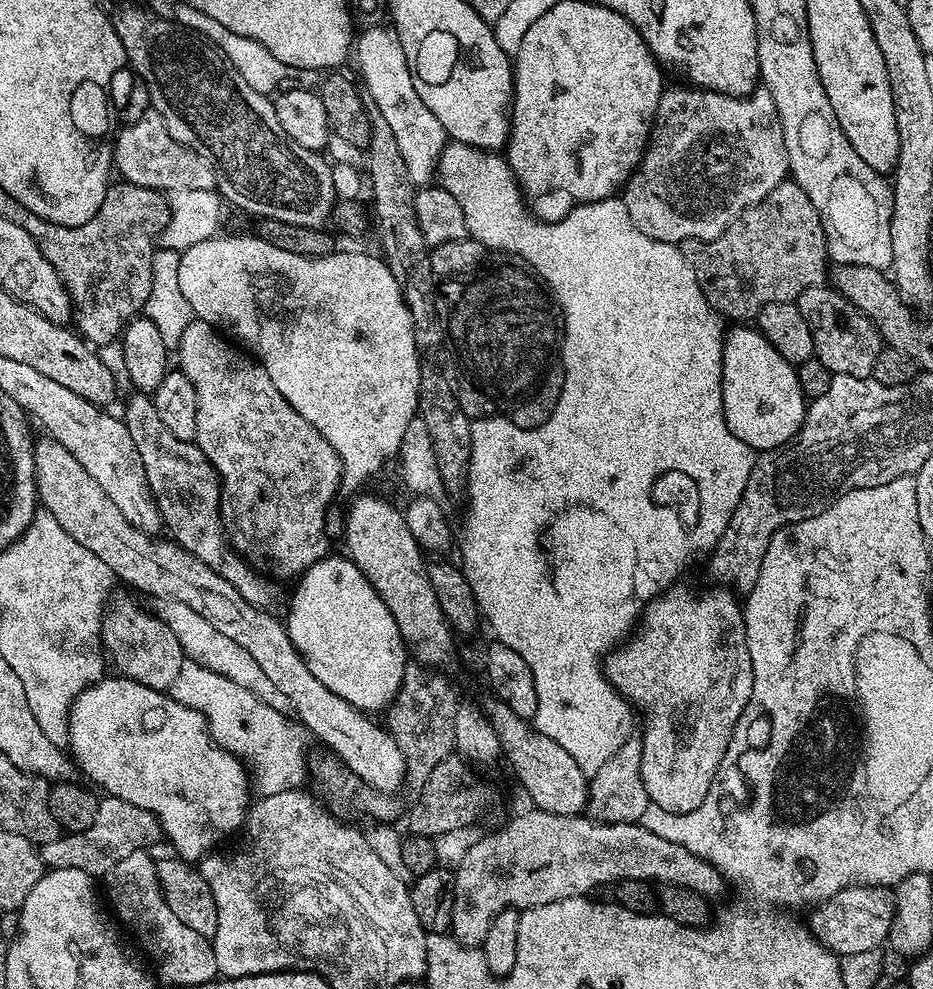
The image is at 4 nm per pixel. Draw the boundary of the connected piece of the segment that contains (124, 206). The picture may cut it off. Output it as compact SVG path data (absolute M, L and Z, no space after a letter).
M127 182L109 187L98 214L82 226L58 226L31 212L22 225L38 242L46 262L62 278L72 299L74 328L89 344L101 346L123 333L129 320L139 317L150 297L152 256L170 218L168 198L154 188Z

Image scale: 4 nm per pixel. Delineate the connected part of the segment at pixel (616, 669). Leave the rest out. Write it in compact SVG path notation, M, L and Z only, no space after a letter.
M673 586L651 600L628 639L617 644L602 660L605 679L639 715L640 712L644 715L644 732L640 736L642 782L649 801L677 814L693 812L702 806L736 724L749 711L754 690L744 613L741 605L736 605L737 597L728 590L696 593L680 587Z

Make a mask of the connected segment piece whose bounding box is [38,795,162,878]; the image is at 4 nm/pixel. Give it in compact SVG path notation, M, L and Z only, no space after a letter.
M105 795L103 799L97 803L94 823L86 831L70 832L54 842L39 845L40 861L45 869L73 868L100 878L110 870L110 866L126 858L126 854L148 850L151 844L161 843L160 823L154 814L130 806L130 802L122 802L122 798Z

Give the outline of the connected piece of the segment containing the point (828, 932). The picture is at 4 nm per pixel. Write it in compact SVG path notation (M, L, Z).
M854 886L834 894L826 902L827 907L840 908L840 916L832 916L828 924L832 928L815 929L816 942L833 952L837 958L850 954L862 954L865 950L880 950L885 947L890 926L894 896L887 887Z

